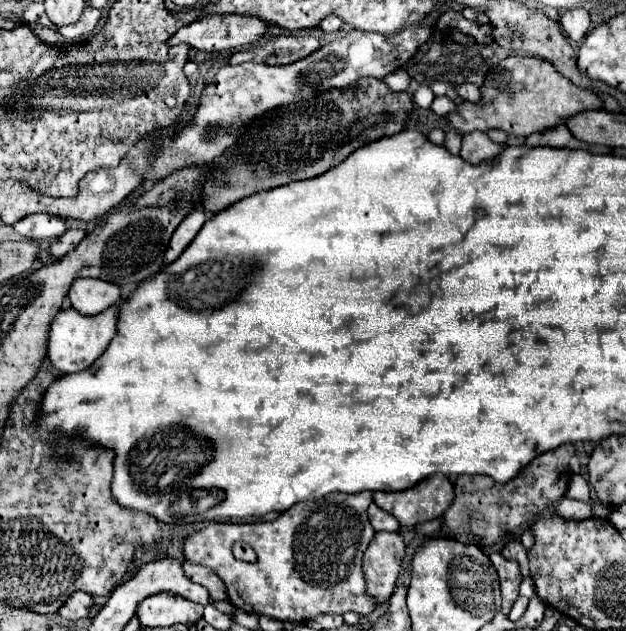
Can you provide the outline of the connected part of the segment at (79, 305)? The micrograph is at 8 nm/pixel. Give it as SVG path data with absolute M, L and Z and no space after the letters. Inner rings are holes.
M79 278L73 282L69 300L73 308L83 316L95 316L107 310L121 298L121 288L111 282L103 282L97 278Z

